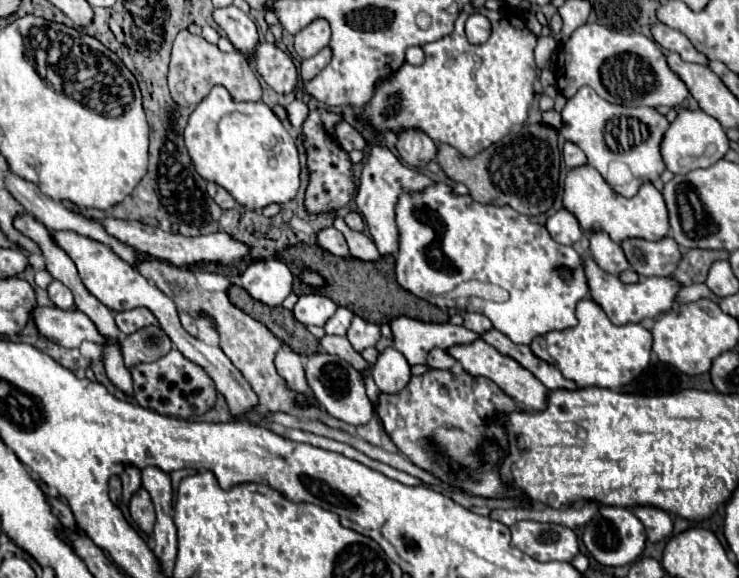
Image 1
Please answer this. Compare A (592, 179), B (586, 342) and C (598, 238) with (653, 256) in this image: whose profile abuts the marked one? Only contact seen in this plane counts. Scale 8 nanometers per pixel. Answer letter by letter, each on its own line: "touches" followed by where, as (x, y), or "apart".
A: touches (644, 238)
B: apart
C: touches (625, 256)

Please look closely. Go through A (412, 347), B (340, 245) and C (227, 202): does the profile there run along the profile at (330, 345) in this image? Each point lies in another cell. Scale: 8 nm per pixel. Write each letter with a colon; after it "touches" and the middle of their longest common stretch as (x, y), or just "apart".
A: apart
B: apart
C: apart

